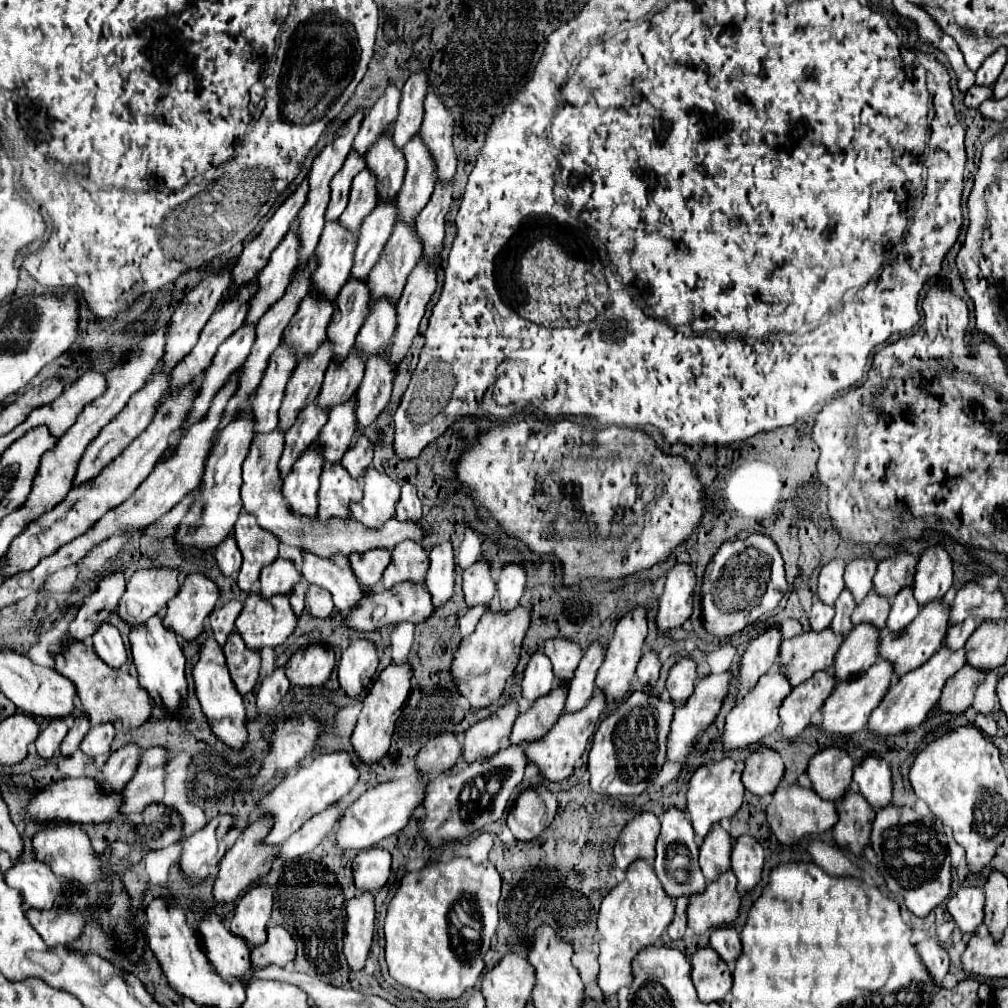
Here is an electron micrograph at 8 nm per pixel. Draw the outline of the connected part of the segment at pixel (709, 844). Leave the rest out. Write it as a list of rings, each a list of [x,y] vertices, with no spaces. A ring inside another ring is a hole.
[[[714,823],[710,835],[706,835],[704,843],[700,845],[700,867],[708,881],[718,879],[730,867],[730,851],[732,851],[732,837]]]

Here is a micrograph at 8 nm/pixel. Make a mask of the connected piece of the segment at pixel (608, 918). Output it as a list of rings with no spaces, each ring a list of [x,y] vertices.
[[[636,859],[626,869],[626,879],[616,885],[602,901],[598,913],[598,931],[600,931],[600,973],[598,983],[606,995],[618,993],[620,987],[632,983],[630,963],[634,955],[646,947],[660,941],[662,933],[674,917],[674,899],[666,895],[654,869],[644,859]]]

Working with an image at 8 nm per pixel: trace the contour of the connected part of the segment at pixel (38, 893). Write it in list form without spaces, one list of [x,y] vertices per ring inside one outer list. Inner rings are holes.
[[[20,859],[14,867],[4,871],[4,881],[8,887],[18,889],[26,907],[46,909],[52,907],[58,893],[60,879],[46,867],[46,863],[36,859]]]

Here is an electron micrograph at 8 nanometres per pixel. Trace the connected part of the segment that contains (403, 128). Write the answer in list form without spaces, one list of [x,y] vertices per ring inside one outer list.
[[[416,71],[410,75],[410,79],[402,87],[402,99],[400,99],[400,111],[398,119],[394,121],[394,143],[398,147],[404,147],[414,133],[418,133],[418,127],[422,125],[424,117],[424,95],[428,89],[426,83],[428,71]]]

